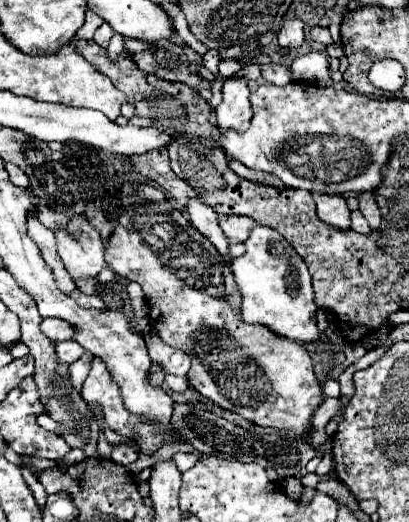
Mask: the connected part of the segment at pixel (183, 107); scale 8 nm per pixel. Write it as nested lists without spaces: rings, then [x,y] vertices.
[[[75,39],[75,49],[79,55],[83,55],[99,73],[105,73],[115,87],[119,87],[121,93],[127,95],[127,101],[135,105],[135,117],[151,117],[155,127],[167,133],[219,133],[215,125],[211,125],[211,105],[199,95],[197,89],[185,85],[185,83],[169,83],[165,79],[159,79],[151,73],[143,73],[137,69],[135,61],[131,61],[129,53],[119,53],[117,61],[111,61],[107,55],[107,49],[99,47],[95,41],[87,39]]]

